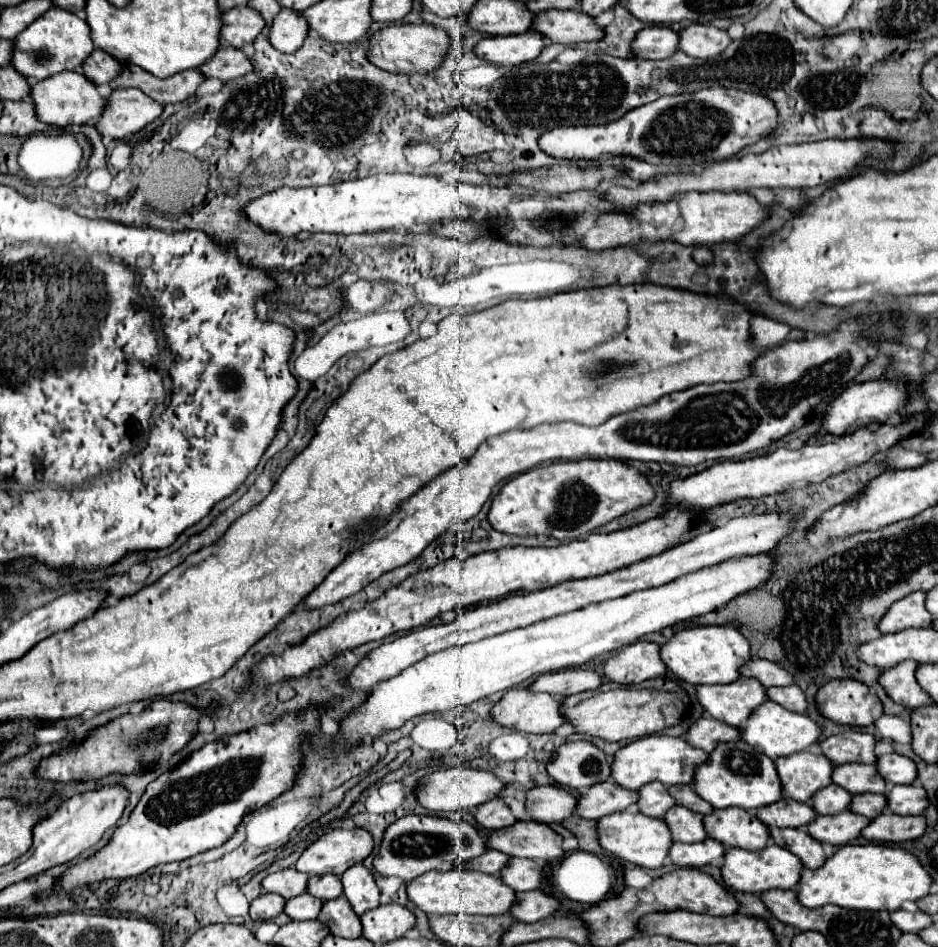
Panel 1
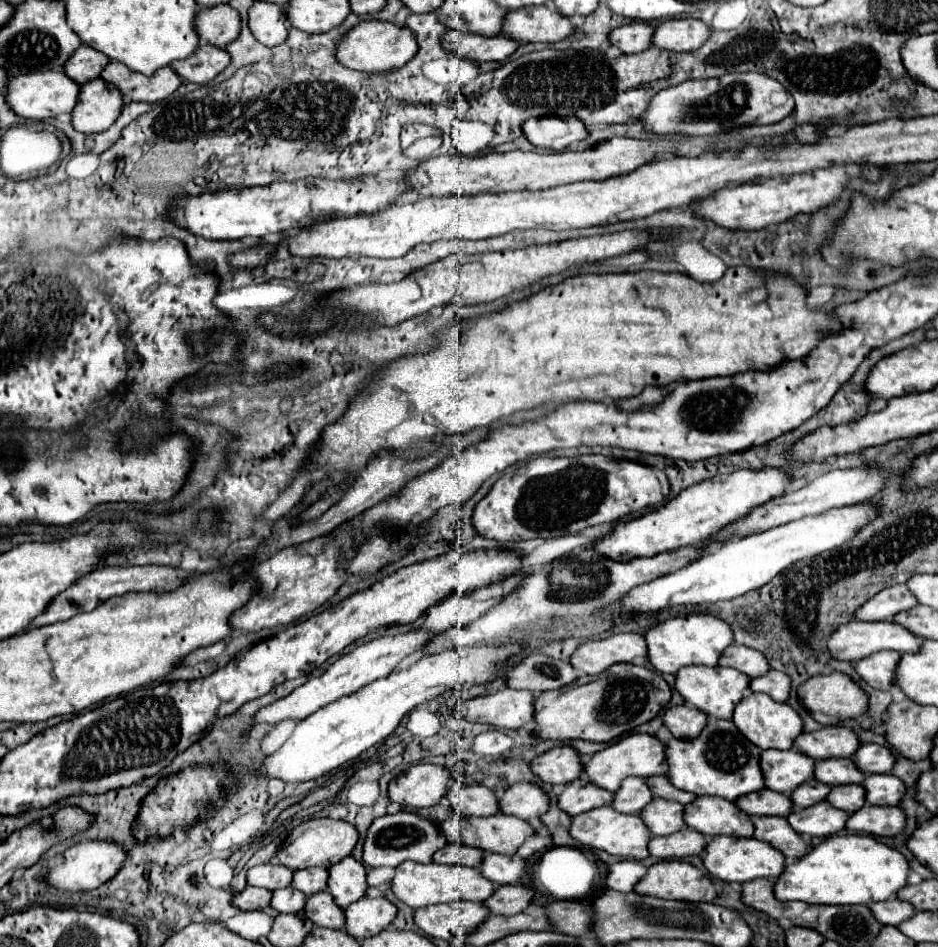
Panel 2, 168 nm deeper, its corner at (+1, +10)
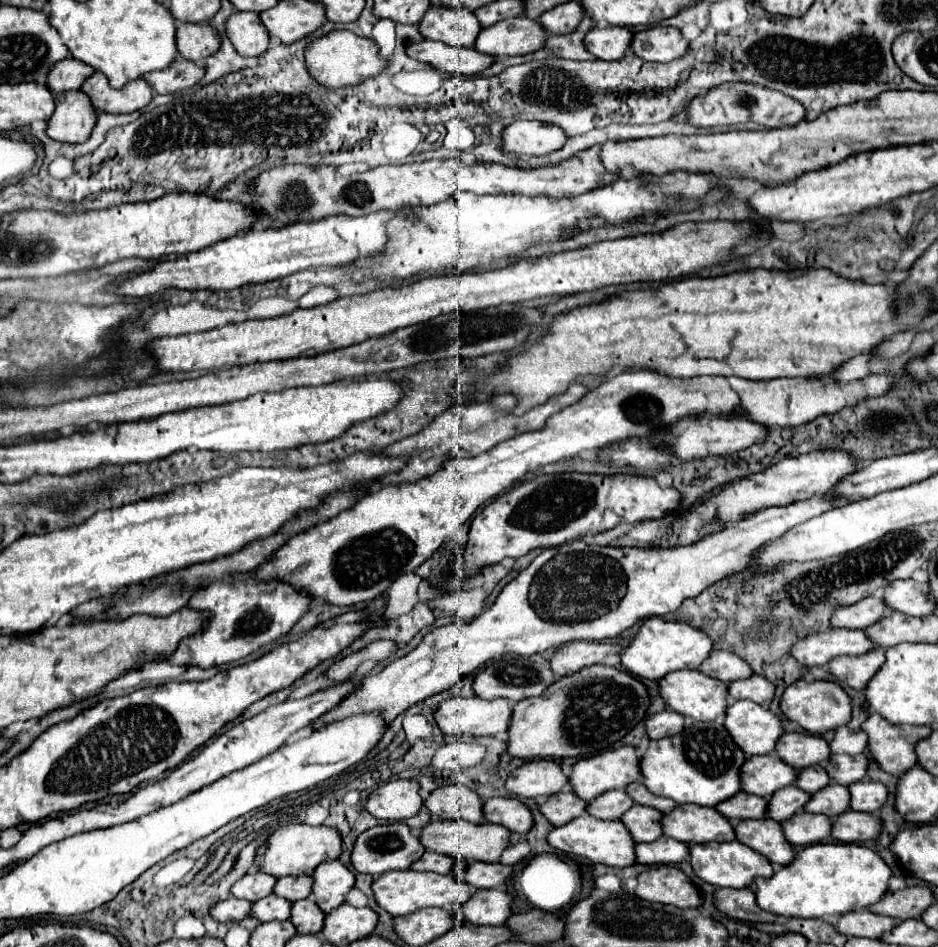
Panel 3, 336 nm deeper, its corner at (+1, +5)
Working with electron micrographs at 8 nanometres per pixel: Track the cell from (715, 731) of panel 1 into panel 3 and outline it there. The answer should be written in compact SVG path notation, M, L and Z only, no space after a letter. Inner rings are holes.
M663 710L645 720L645 734L649 740L673 736L673 734L681 732L681 728L683 728L683 716L679 716L673 710Z

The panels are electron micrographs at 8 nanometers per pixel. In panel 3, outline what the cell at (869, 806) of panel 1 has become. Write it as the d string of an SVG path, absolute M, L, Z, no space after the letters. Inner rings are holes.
M829 784L811 796L803 810L811 814L825 814L829 818L835 818L841 812L849 810L849 790L841 784Z

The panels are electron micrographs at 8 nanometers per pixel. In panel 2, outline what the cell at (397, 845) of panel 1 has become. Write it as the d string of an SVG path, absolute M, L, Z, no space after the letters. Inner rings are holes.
M403 809L395 815L383 815L373 821L373 825L369 827L367 839L365 839L363 861L371 867L381 867L381 865L397 867L407 859L413 859L419 863L429 863L433 859L433 853L439 851L441 847L445 847L447 843L449 843L449 839L445 839L445 835L441 835L441 829L435 821L431 821L429 817L421 817L415 811Z

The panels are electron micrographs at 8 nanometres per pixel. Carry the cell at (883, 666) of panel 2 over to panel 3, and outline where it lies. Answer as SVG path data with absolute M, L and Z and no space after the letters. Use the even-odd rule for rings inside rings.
M873 648L871 652L865 652L861 656L837 656L827 664L827 668L837 682L845 682L855 690L863 690L871 680L873 672L877 672L883 662L885 650Z

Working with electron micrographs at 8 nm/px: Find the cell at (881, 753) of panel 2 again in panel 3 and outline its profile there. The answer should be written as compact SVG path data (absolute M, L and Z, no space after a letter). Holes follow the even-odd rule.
M831 754L825 770L829 778L841 786L849 786L853 782L859 782L867 776L867 756L847 756L847 754Z

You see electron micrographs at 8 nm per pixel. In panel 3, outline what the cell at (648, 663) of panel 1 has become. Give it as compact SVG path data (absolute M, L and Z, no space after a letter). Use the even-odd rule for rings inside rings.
M569 642L553 652L549 666L557 676L567 676L585 666L601 664L607 654L621 654L621 650L621 646L607 642Z

